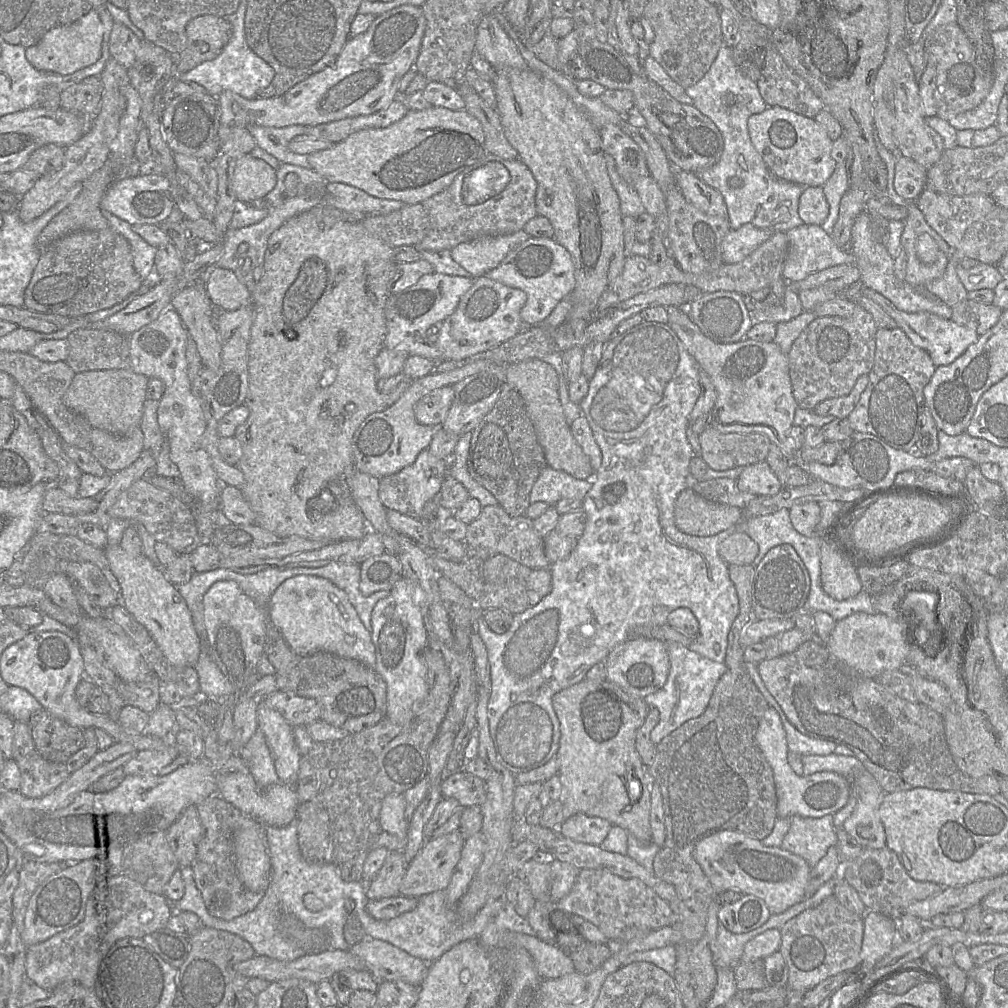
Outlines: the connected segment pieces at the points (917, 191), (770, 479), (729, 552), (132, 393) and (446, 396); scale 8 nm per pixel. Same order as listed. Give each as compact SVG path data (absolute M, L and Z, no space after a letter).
M899 155L894 172L895 192L906 201L915 201L926 188L928 171L914 160Z
M765 461L745 466L736 482L740 491L756 497L776 495L784 487Z
M735 532L719 544L719 554L728 565L752 565L758 544L744 532Z
M131 369L94 370L76 373L63 396L63 403L75 413L83 416L93 427L115 436L130 435L140 427L144 403L147 399L148 378Z
M445 386L431 392L416 403L414 407L416 421L422 425L440 427L450 410L453 399L452 386Z

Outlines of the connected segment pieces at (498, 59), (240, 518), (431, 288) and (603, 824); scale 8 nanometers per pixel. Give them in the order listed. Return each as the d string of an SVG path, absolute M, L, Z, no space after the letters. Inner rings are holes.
M495 12L481 19L477 27L475 43L476 52L495 69L528 68L516 42L505 31Z
M223 486L220 494L219 510L231 524L255 524L255 514L246 501L240 488Z
M433 272L423 275L413 286L391 294L384 309L387 324L384 347L406 352L409 356L422 356L436 362L444 360L437 343L427 340L426 331L432 325L442 323L455 311L461 297L472 287L474 280L473 277Z
M578 813L564 820L558 829L564 837L575 842L600 846L611 827L606 819Z

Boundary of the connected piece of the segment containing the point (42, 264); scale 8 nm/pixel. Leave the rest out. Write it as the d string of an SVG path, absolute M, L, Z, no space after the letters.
M111 228L67 234L41 251L25 290L24 307L78 318L110 308L139 290L142 279L133 266L129 242Z

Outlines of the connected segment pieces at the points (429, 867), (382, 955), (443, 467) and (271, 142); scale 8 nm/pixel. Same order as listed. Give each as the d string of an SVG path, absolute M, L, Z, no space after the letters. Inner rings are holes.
M460 831L428 840L409 864L401 882L398 896L419 898L437 891L445 891L461 859L465 841L466 839Z
M365 938L356 945L350 946L348 950L362 959L367 971L378 981L403 981L419 988L428 972L428 963L383 940Z
M429 448L423 450L411 465L380 479L379 497L382 504L386 510L395 510L405 516L420 519L426 503L432 500L439 504L441 487L448 474L448 467L449 460L437 458L430 453Z
M296 124L286 127L253 125L247 127L247 129L254 137L257 146L276 157L281 163L312 169L307 154L292 152L288 147L294 137L309 132L309 125Z

